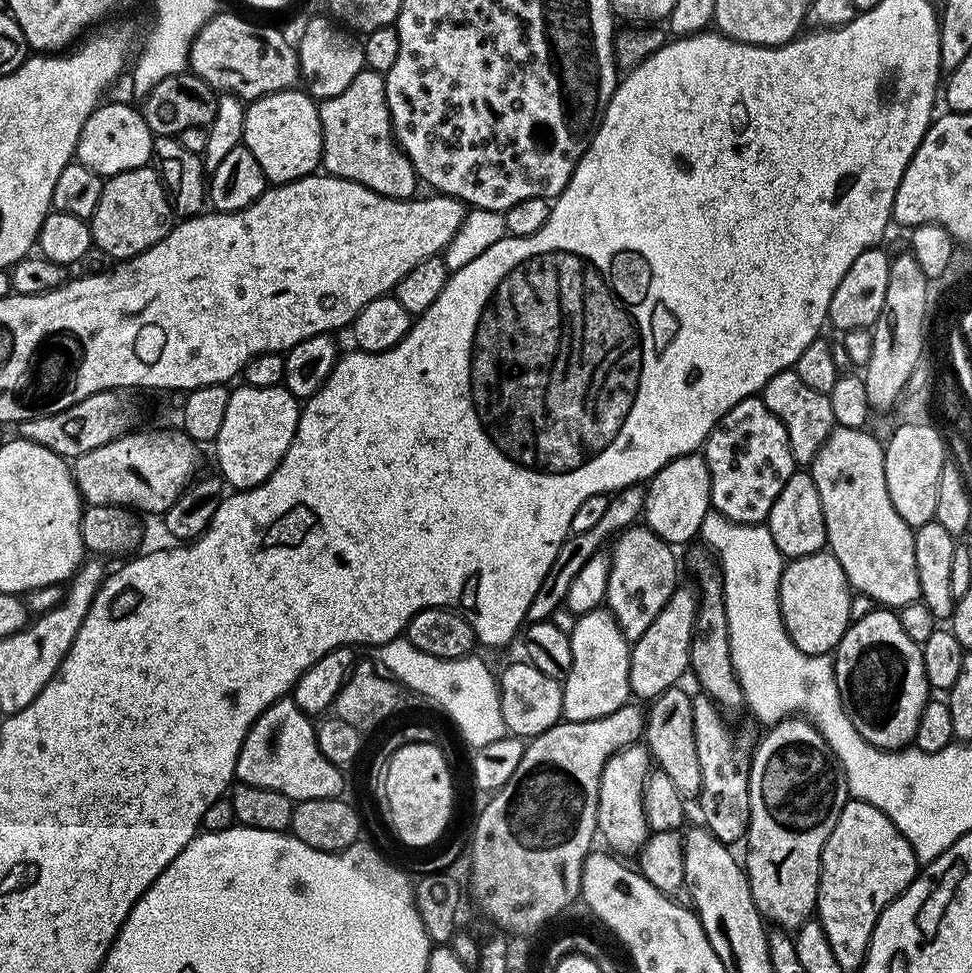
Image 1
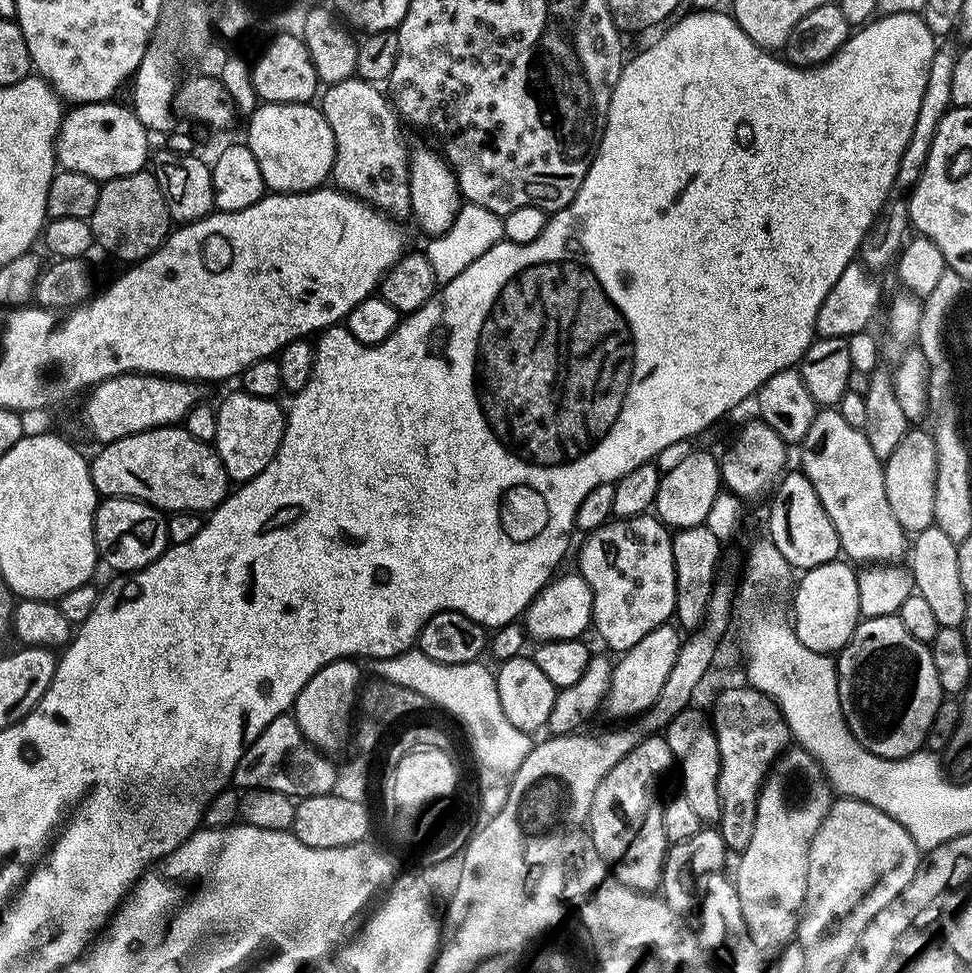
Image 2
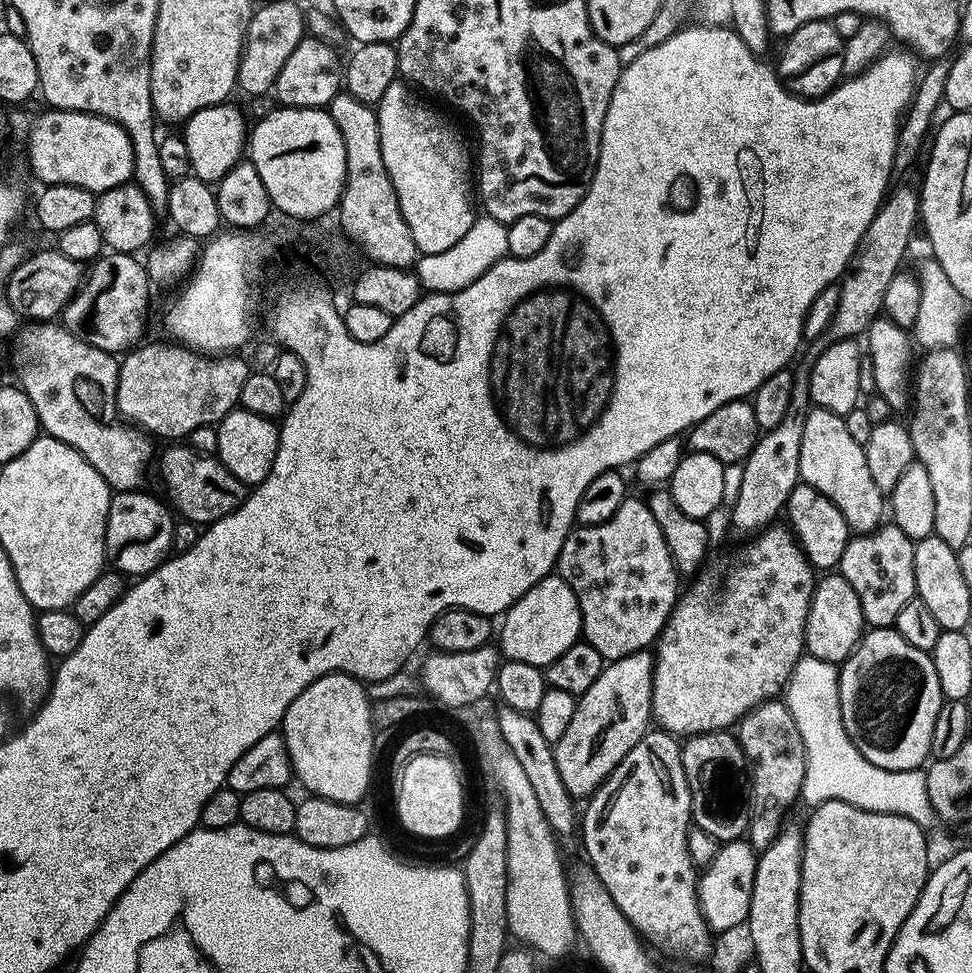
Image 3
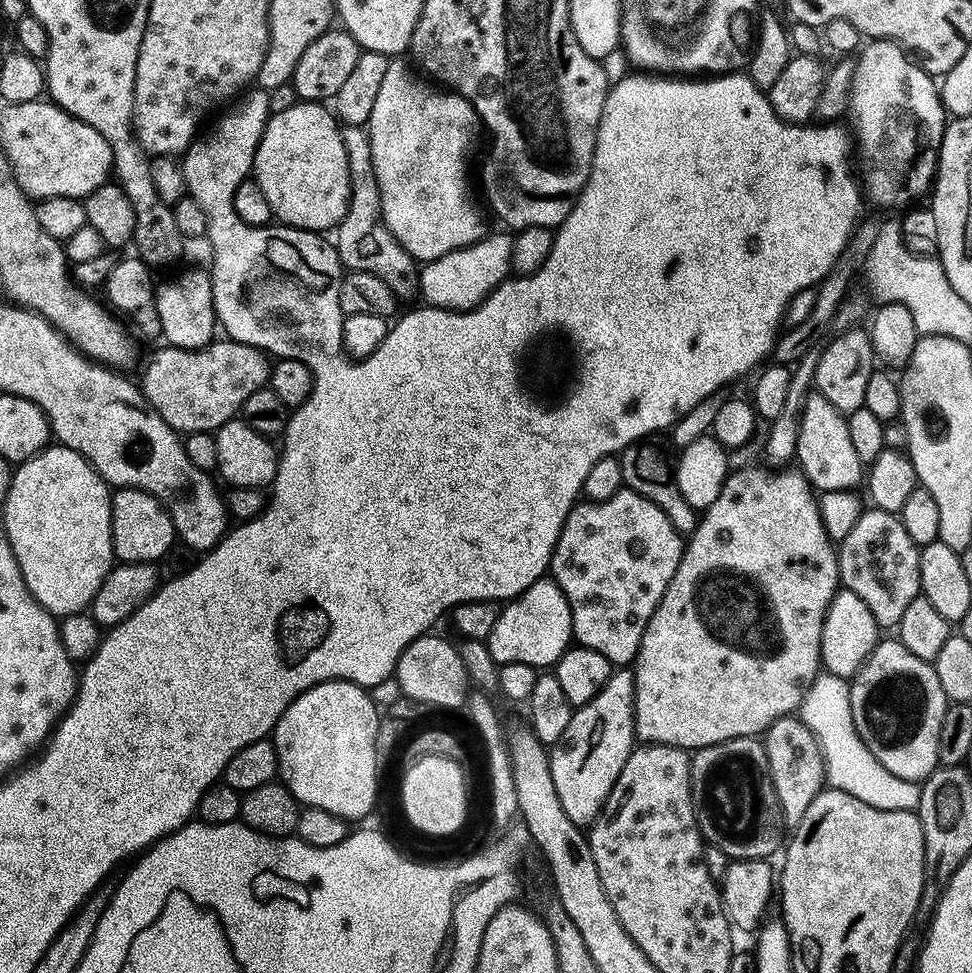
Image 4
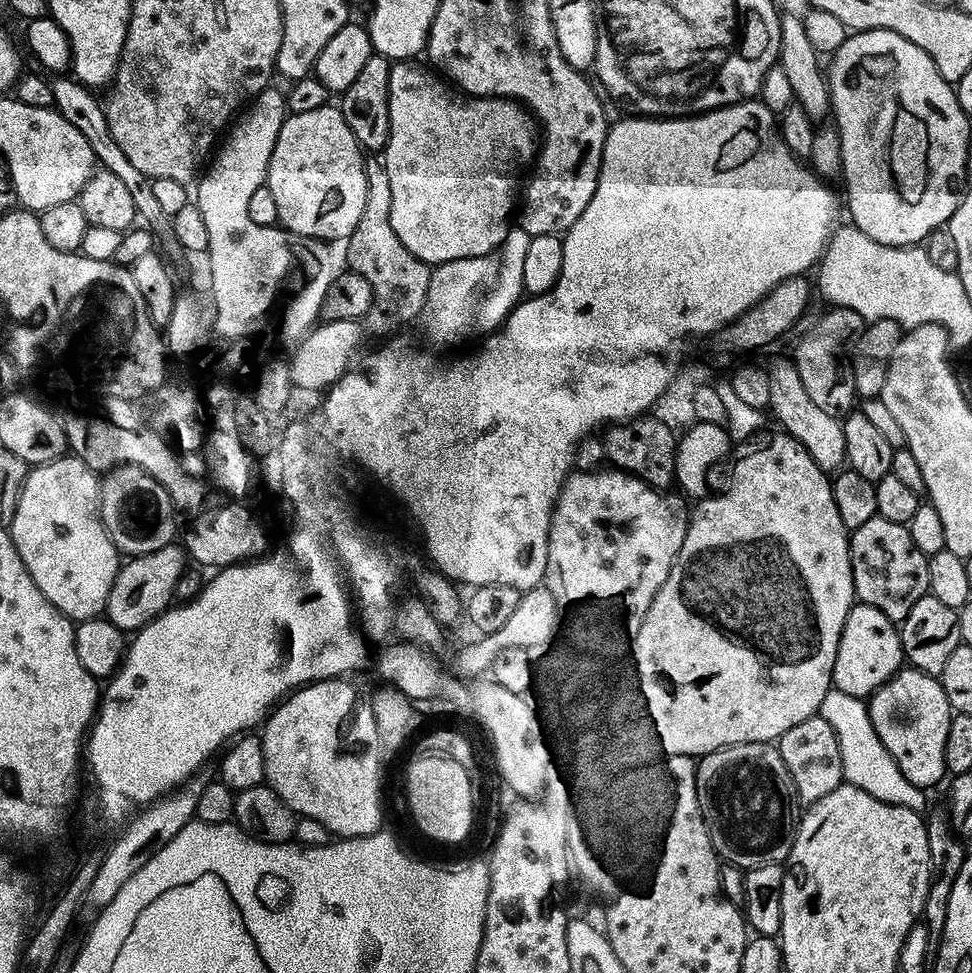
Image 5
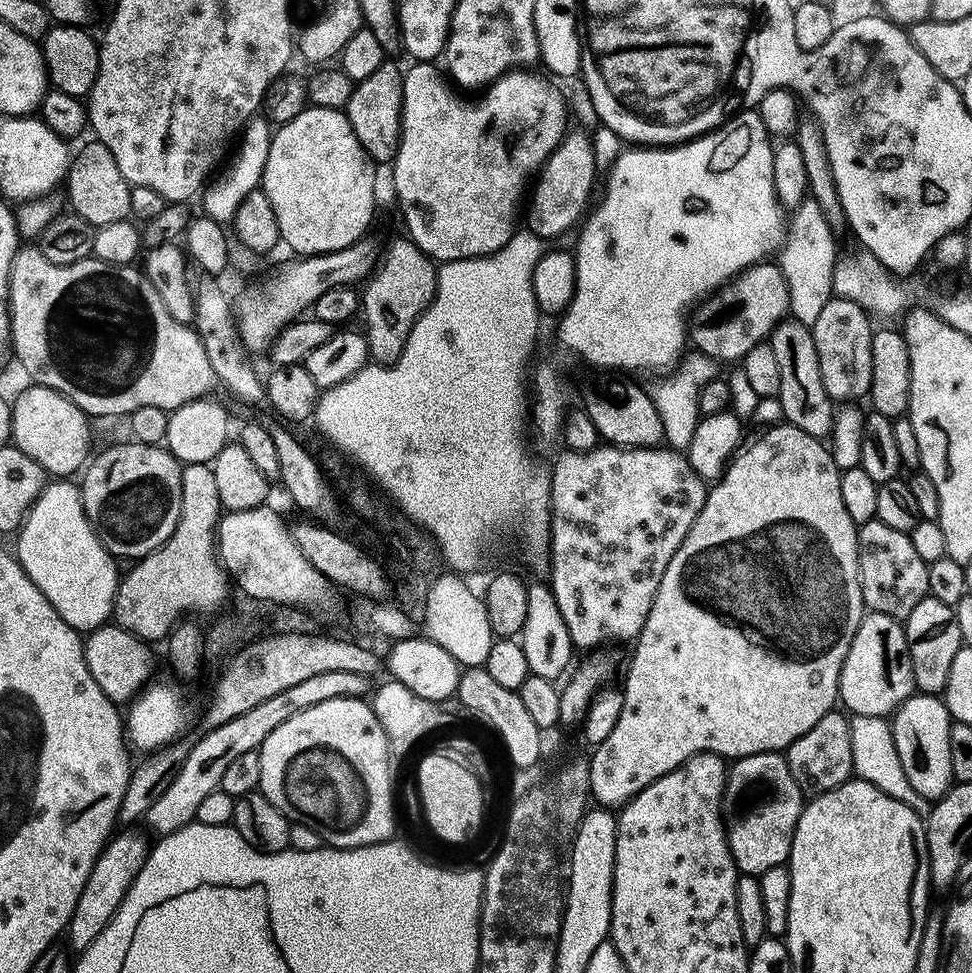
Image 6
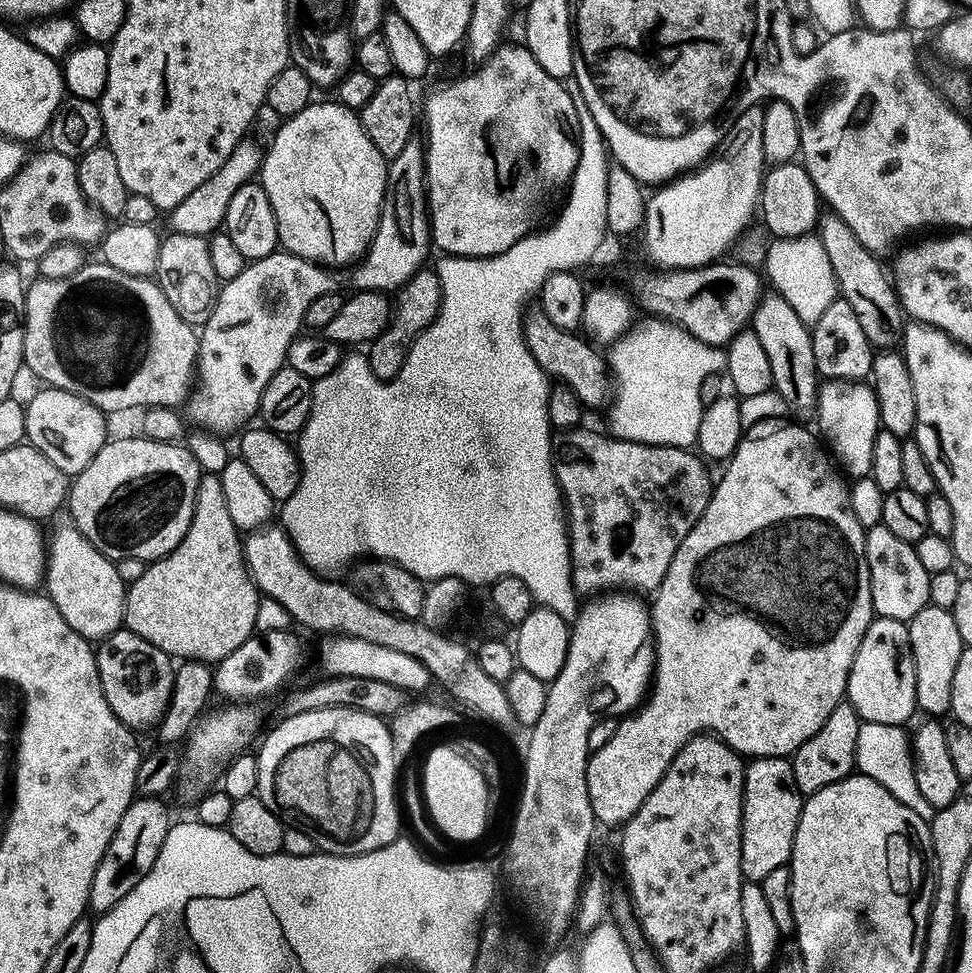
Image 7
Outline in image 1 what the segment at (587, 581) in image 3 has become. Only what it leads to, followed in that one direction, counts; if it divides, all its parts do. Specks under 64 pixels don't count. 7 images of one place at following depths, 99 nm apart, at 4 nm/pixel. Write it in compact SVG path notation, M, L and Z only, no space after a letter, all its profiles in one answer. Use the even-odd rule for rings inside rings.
M647 526L625 528L615 537L610 563L608 565L608 585L604 595L606 607L622 630L624 639L635 642L646 634L650 622L658 618L662 606L670 602L677 590L676 556L673 545L667 544Z

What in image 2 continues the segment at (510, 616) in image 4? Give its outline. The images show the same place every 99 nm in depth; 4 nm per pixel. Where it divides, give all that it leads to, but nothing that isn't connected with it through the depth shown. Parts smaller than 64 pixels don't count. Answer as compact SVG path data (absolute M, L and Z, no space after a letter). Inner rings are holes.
M553 574L530 594L530 598L520 607L517 621L522 626L525 649L547 650L554 646L569 644L581 639L588 628L587 591L571 574Z

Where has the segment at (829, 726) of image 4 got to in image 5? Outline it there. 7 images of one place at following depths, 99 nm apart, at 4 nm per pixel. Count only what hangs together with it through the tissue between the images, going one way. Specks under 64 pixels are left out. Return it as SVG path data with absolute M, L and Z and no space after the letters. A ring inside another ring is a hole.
M835 690L826 694L818 713L830 726L834 726L834 734L838 734L838 746L842 750L842 764L844 766L844 779L847 783L866 790L866 794L874 794L882 802L890 802L898 806L906 806L910 810L923 813L928 800L925 789L912 784L898 770L898 762L882 746L882 738L874 730L868 717L868 705L859 696L851 696L845 692Z

